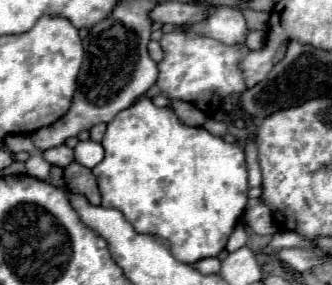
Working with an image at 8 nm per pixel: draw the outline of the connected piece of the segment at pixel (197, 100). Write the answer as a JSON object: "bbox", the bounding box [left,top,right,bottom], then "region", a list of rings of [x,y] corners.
{"bbox":[158,25,250,113],"region":[[[178,25],[176,31],[164,33],[158,41],[164,59],[158,63],[158,81],[160,93],[172,101],[188,101],[204,113],[218,109],[226,97],[242,95],[246,91],[244,75],[240,69],[242,59],[250,53],[246,43],[242,45],[224,45],[212,37],[192,31],[192,25]]]}

